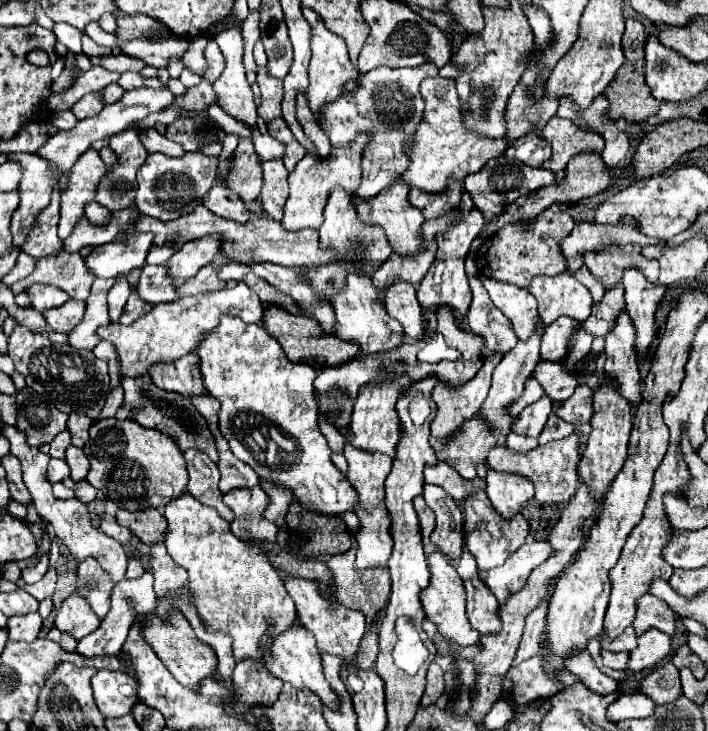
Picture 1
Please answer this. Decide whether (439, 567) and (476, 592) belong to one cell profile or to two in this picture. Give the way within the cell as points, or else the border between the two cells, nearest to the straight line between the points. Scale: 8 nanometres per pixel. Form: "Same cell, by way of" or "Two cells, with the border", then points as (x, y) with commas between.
Two cells, with the border (455, 564), (456, 571), (464, 584), (467, 620), (470, 627), (474, 631), (479, 632), (480, 635)

